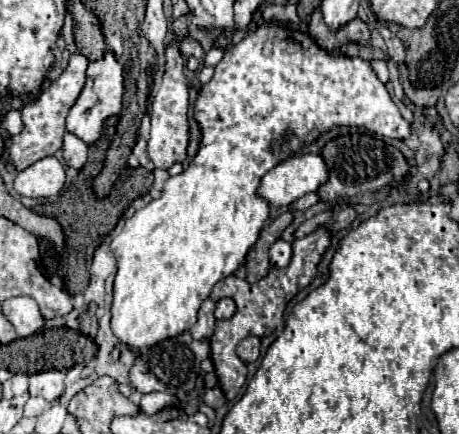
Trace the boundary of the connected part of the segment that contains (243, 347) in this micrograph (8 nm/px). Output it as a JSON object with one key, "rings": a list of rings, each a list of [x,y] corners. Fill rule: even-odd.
{"rings":[[[256,336],[244,338],[244,340],[238,344],[236,354],[238,354],[240,360],[246,362],[246,364],[248,364],[248,362],[254,362],[254,360],[258,358],[258,354],[260,354],[260,338],[256,338]]]}

